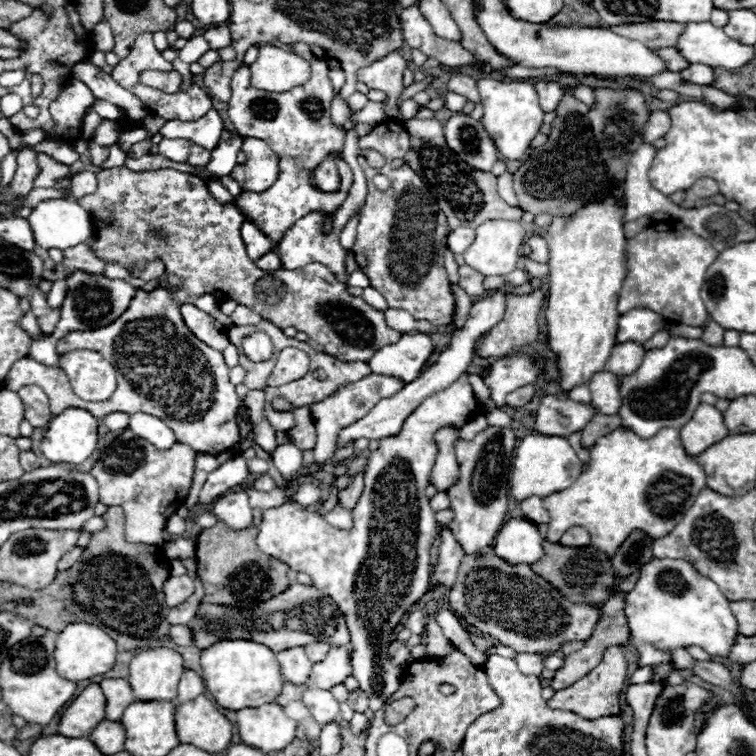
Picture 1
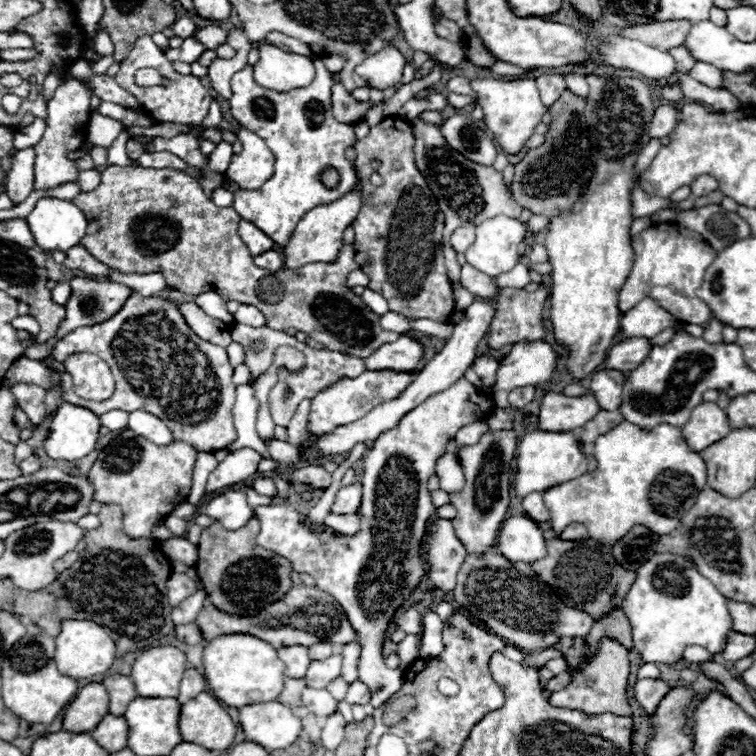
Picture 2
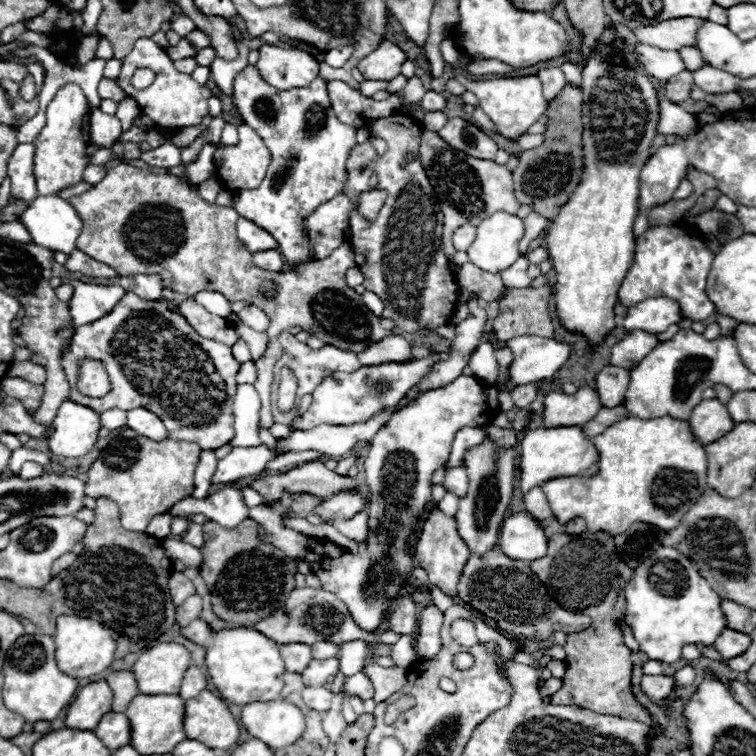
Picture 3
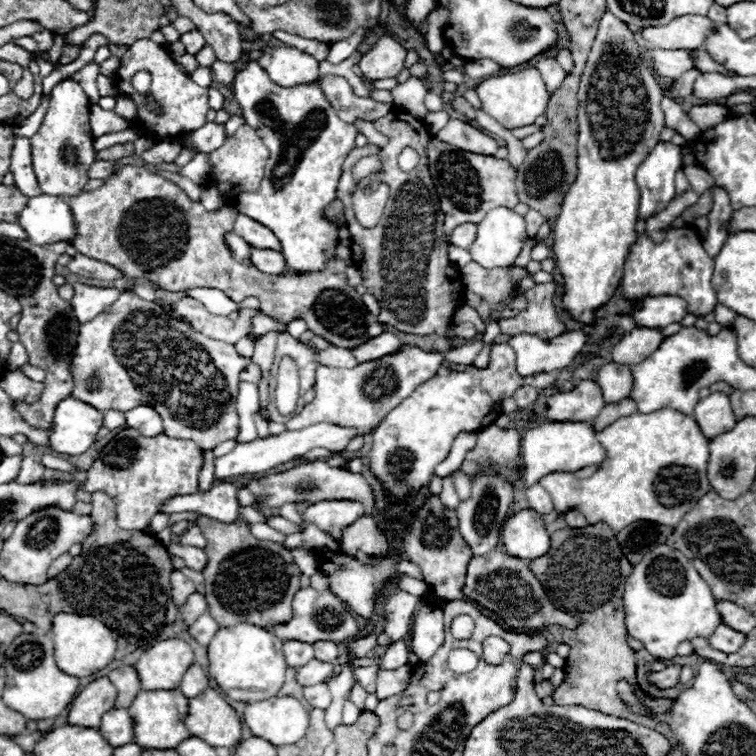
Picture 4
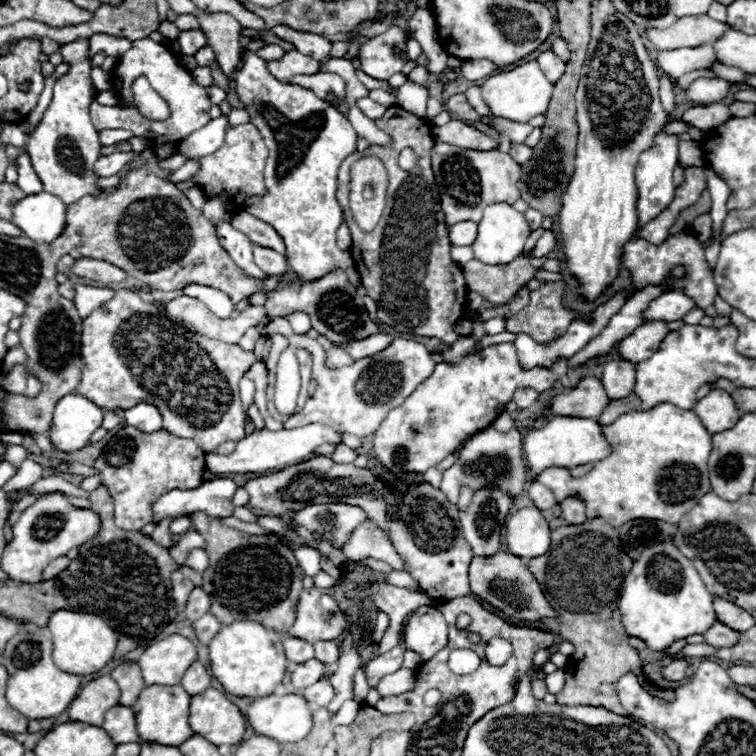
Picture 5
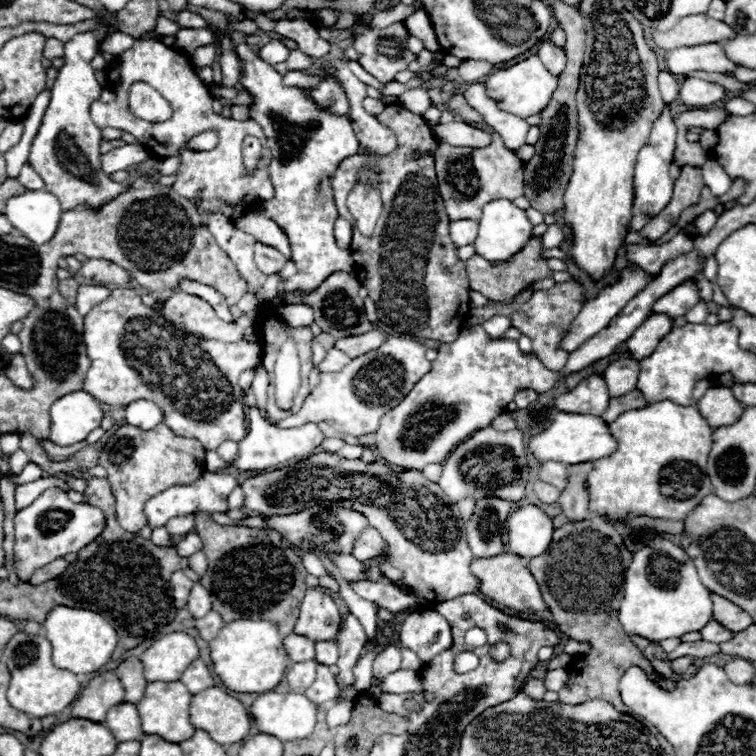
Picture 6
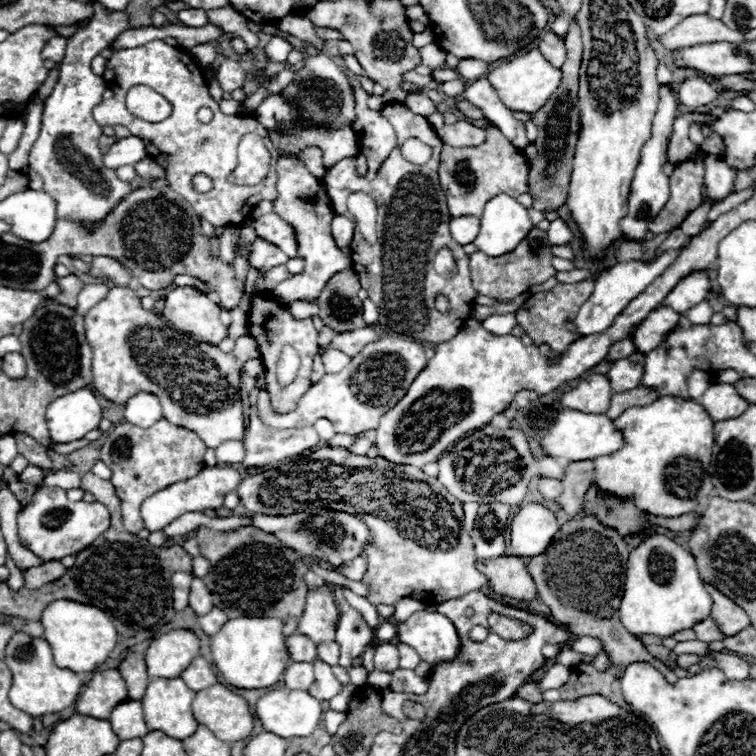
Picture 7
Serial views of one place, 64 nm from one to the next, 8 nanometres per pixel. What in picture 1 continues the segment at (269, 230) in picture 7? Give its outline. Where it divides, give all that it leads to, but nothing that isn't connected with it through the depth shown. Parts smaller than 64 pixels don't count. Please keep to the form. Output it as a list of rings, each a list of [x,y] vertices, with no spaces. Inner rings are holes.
[[[244,222],[240,228],[240,234],[244,238],[248,258],[252,262],[256,262],[258,258],[262,258],[262,254],[266,254],[274,248],[274,242],[260,228],[256,228],[252,222]]]

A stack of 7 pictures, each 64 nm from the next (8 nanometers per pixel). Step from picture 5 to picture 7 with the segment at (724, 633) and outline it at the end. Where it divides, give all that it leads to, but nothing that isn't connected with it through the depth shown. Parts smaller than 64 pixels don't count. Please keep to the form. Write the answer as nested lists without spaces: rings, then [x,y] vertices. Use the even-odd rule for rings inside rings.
[[[706,618],[706,622],[700,622],[698,626],[694,626],[694,632],[696,632],[698,640],[702,640],[702,642],[714,642],[714,640],[726,638],[712,618]]]

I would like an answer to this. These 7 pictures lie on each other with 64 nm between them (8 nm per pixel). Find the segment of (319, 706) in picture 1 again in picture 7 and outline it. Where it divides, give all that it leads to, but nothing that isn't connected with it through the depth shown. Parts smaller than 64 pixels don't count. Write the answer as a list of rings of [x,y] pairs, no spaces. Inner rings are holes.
[[[316,660],[314,662],[314,670],[316,670],[316,680],[314,684],[308,688],[308,694],[318,698],[320,702],[322,700],[332,700],[340,690],[342,690],[342,684],[336,680],[336,676],[332,674],[332,668],[326,666],[324,662]]]

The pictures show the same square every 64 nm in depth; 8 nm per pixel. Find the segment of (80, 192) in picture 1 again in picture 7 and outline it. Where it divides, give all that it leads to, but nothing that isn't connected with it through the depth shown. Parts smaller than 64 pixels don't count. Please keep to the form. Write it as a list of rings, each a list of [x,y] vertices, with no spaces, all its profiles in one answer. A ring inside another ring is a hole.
[[[122,138],[118,140],[106,154],[104,154],[104,166],[106,168],[120,168],[126,164],[136,164],[142,158],[146,158],[146,148],[144,142],[140,138]]]

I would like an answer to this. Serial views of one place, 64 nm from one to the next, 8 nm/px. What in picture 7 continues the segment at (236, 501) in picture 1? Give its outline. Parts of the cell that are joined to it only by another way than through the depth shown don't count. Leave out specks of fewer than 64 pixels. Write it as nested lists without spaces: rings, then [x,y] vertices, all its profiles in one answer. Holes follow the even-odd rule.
[[[214,466],[200,470],[194,478],[186,482],[176,482],[156,494],[152,498],[146,498],[142,502],[142,518],[146,522],[146,530],[156,532],[162,530],[166,524],[170,524],[174,518],[186,514],[186,512],[202,512],[202,510],[218,510],[224,506],[224,496],[230,490],[236,490],[240,484],[240,472],[228,466]]]

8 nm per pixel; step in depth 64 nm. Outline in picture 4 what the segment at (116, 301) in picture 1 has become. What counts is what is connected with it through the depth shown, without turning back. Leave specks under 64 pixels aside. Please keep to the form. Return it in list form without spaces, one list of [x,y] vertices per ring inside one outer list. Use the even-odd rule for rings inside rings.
[[[74,284],[74,298],[72,298],[72,310],[80,324],[92,320],[100,312],[104,312],[112,302],[116,302],[120,296],[118,288],[98,288],[88,284]]]

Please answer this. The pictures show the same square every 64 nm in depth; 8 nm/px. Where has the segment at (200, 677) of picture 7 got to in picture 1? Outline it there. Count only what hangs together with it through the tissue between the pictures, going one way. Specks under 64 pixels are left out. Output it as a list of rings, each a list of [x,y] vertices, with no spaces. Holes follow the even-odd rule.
[[[184,670],[182,672],[182,678],[178,682],[178,698],[176,698],[176,704],[182,704],[182,702],[188,702],[200,694],[206,692],[206,686],[204,686],[204,680],[194,672],[194,670]]]

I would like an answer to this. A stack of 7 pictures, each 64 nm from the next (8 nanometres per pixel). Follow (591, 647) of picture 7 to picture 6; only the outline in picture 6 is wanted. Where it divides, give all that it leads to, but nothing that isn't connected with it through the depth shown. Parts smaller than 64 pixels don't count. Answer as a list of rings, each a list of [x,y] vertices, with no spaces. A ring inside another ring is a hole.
[[[568,639],[563,645],[563,652],[570,655],[585,654],[590,651],[590,647],[591,645],[588,642],[576,642]]]

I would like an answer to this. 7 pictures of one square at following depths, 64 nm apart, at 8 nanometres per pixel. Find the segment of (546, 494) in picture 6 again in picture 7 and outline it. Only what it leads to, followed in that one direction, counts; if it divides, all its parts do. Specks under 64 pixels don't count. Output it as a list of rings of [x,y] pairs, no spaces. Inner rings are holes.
[[[542,478],[538,482],[538,492],[544,496],[544,500],[556,500],[562,494],[562,482],[552,478]]]

